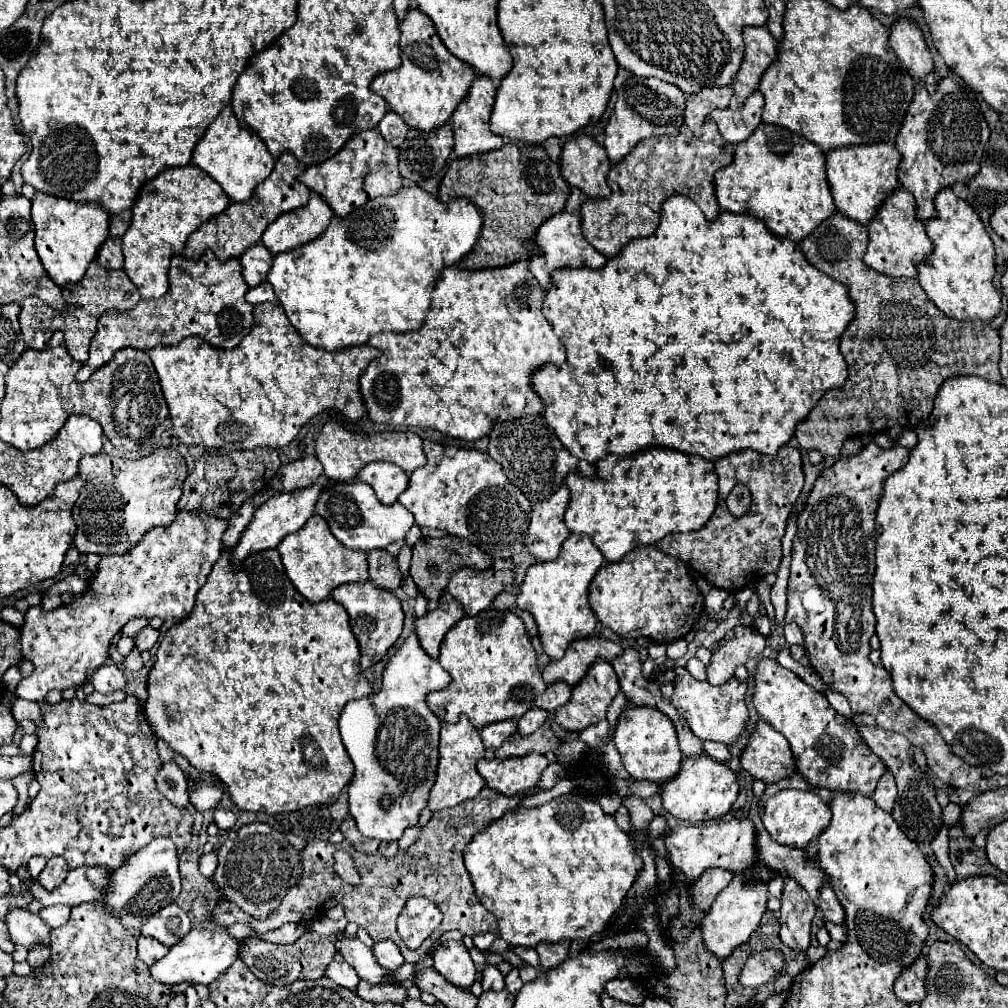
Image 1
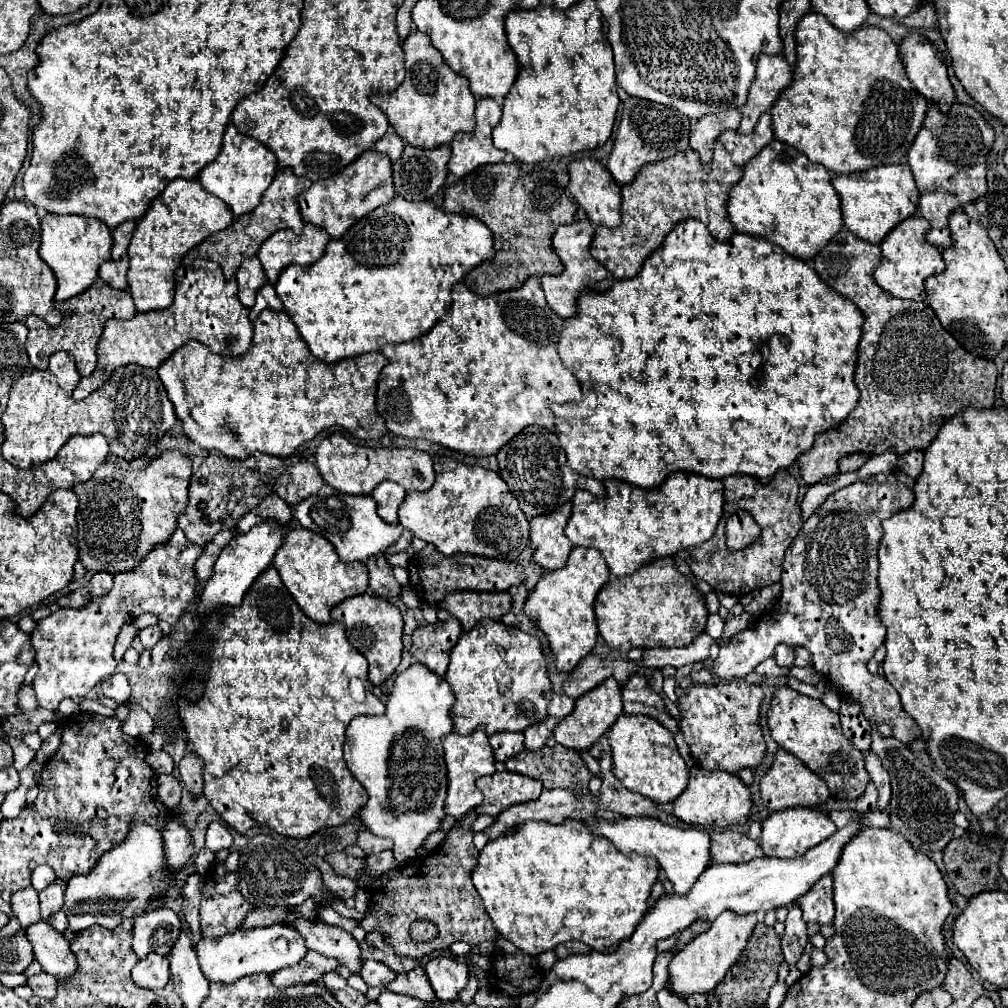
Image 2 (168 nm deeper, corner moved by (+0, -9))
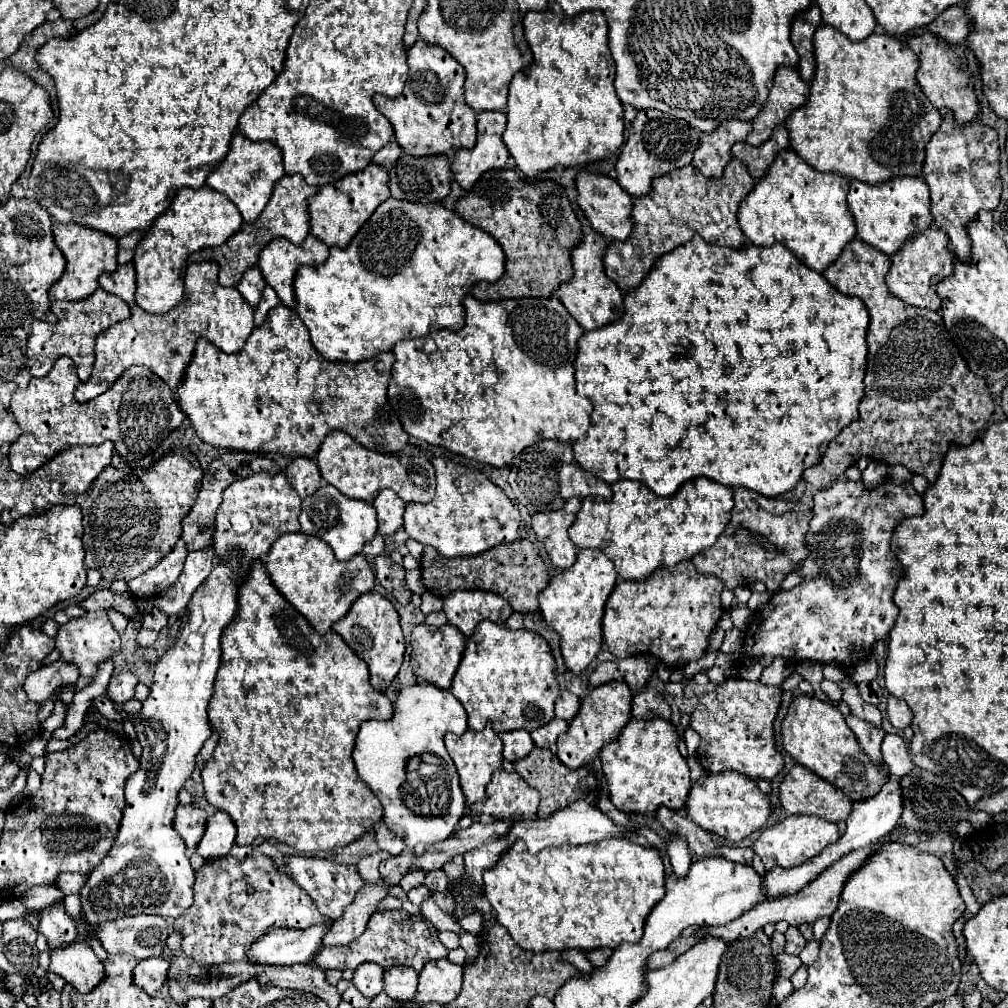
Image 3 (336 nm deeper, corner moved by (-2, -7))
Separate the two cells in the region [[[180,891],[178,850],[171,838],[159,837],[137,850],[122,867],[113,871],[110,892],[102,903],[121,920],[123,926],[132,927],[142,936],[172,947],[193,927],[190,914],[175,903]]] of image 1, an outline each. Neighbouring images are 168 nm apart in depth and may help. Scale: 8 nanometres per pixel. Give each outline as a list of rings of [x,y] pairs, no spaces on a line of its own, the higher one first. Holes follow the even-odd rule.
[[[159,837],[137,850],[122,867],[113,871],[110,892],[106,894],[102,903],[121,920],[123,926],[139,931],[145,919],[175,902],[180,891],[178,850],[171,838]]]
[[[172,902],[150,915],[140,926],[140,934],[154,938],[161,944],[172,947],[191,930],[190,914]]]

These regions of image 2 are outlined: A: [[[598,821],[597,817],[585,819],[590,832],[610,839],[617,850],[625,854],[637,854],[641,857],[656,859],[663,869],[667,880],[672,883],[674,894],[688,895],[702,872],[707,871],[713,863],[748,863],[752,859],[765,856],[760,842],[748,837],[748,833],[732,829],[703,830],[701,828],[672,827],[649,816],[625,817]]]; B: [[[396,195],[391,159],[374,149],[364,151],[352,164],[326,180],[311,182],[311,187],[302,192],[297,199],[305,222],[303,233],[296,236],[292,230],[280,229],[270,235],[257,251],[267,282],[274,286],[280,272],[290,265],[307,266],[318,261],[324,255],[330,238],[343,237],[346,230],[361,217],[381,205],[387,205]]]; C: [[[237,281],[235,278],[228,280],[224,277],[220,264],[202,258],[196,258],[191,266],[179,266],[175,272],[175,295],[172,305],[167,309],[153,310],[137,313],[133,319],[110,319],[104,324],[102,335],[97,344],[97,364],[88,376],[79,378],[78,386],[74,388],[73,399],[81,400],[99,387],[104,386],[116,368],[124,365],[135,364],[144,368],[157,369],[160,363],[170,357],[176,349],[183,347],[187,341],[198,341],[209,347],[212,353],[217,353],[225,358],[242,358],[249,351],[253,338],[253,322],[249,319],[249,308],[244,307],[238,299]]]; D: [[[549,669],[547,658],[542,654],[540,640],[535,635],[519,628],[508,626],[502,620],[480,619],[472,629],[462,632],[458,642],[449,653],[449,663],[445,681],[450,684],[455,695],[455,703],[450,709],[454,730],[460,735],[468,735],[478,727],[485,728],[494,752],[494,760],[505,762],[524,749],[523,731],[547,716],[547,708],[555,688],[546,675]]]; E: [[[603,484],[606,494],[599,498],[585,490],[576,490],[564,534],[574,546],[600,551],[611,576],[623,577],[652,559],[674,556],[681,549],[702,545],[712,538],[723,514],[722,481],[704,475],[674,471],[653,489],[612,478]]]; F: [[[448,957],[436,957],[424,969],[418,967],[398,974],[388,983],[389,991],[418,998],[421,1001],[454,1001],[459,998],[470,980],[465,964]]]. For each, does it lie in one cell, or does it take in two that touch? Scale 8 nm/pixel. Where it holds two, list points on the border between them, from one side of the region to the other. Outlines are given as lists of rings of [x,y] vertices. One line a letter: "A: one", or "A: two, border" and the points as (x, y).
A: two, border (707, 830), (706, 832), (711, 838), (709, 852), (713, 862)
B: two, border (305, 222), (311, 222), (319, 226), (331, 237)
C: one
D: two, border (522, 732), (503, 730), (494, 732), (489, 736)
E: one
F: two, border (424, 969), (430, 984), (436, 998)

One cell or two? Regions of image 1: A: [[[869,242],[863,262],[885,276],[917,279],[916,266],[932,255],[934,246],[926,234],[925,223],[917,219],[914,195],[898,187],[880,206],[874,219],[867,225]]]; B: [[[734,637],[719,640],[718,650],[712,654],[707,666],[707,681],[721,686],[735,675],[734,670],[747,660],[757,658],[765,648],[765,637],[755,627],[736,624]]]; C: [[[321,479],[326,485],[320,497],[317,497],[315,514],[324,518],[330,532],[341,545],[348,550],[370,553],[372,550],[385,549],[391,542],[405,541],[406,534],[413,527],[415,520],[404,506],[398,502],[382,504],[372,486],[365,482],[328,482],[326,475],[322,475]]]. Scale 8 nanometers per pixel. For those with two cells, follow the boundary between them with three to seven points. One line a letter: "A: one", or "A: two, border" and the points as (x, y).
A: one
B: one
C: one

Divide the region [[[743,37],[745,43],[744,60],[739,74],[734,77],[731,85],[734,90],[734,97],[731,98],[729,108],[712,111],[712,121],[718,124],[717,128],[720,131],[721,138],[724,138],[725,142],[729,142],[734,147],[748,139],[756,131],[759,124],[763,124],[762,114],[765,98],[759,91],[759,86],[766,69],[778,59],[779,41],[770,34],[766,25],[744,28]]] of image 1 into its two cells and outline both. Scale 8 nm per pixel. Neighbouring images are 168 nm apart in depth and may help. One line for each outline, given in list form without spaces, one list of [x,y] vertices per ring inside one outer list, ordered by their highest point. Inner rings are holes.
[[[746,27],[743,31],[745,51],[742,67],[734,77],[731,88],[734,97],[730,109],[743,109],[748,96],[759,91],[762,75],[778,59],[778,39],[770,34],[768,28]]]
[[[760,91],[750,94],[743,109],[729,108],[712,111],[712,121],[718,124],[721,138],[734,147],[742,143],[763,124],[762,114],[765,106],[764,95]]]

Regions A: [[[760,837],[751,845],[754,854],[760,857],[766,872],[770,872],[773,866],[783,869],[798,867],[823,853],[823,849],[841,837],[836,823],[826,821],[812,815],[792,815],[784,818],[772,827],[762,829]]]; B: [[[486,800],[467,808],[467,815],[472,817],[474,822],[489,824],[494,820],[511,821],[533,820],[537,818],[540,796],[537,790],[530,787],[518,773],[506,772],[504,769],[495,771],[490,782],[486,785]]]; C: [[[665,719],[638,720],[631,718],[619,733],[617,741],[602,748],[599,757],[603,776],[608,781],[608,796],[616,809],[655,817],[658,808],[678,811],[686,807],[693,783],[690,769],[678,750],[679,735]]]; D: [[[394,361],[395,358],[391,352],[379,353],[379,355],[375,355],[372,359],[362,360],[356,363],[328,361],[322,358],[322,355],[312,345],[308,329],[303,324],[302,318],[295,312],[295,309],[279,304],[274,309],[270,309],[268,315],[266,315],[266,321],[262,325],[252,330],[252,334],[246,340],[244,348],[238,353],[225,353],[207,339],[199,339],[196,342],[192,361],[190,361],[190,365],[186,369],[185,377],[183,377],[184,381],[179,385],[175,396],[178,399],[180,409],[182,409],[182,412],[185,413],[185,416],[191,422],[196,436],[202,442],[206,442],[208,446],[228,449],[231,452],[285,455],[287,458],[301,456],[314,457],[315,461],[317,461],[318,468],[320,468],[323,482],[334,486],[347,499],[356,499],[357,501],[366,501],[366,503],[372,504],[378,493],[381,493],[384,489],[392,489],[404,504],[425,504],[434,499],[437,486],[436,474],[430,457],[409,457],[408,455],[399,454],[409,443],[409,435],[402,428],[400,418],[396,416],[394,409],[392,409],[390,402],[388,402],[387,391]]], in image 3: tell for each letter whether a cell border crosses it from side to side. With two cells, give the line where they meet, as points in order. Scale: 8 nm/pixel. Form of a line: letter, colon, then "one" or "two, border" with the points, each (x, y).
A: one
B: one
C: one
D: two, border (398, 454), (371, 450), (346, 432), (333, 429), (323, 439), (314, 457)

